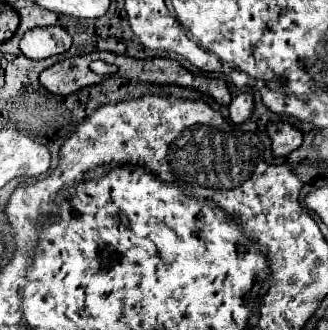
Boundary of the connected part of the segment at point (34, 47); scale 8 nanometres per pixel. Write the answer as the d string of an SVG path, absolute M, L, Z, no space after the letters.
M61 26L31 28L23 34L19 48L27 58L41 60L67 52L71 48L71 36Z

